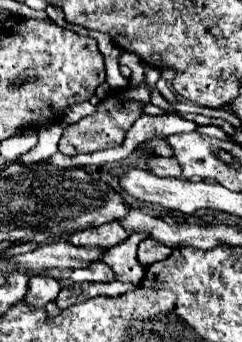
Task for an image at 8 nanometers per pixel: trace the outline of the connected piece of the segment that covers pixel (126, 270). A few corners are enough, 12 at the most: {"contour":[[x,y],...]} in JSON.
{"contour":[[132,233],[108,249],[104,263],[118,281],[142,281],[144,267],[136,259],[138,243],[148,233]]}

